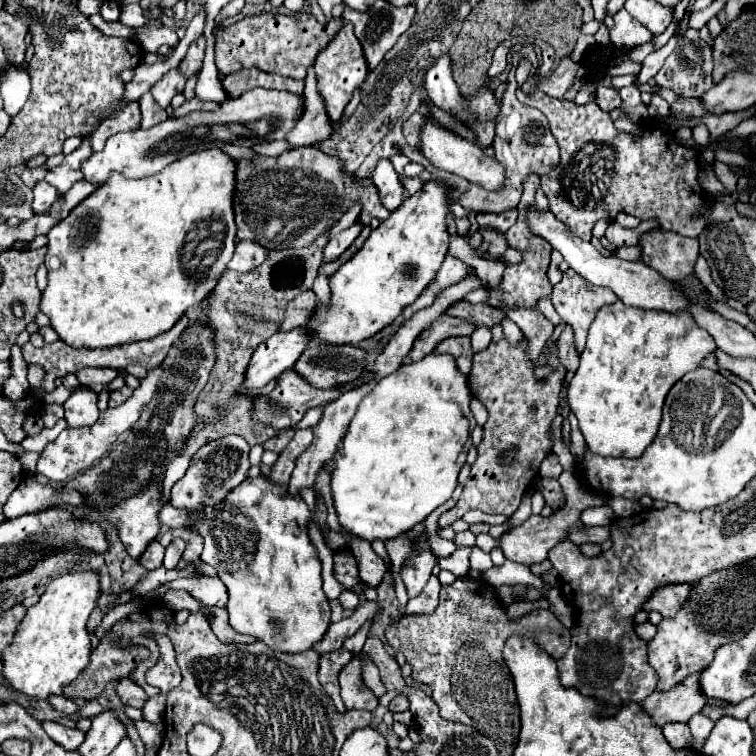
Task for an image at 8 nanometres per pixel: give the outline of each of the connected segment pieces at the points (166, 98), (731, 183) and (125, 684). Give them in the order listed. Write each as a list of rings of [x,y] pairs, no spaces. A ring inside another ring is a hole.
[[[169,70],[153,88],[151,88],[151,96],[155,98],[155,102],[161,108],[167,108],[171,104],[171,98],[175,94],[181,94],[185,86],[185,78],[179,74],[179,70]]]
[[[717,164],[717,166],[715,166],[715,174],[717,174],[717,178],[723,182],[723,186],[725,186],[729,192],[735,192],[735,190],[737,190],[737,180],[739,180],[739,178],[737,178],[733,172],[729,172],[725,164]]]
[[[125,678],[125,680],[119,682],[117,694],[121,696],[123,704],[133,706],[133,708],[143,708],[143,704],[149,700],[149,696],[145,694],[145,690],[139,688],[131,678]]]

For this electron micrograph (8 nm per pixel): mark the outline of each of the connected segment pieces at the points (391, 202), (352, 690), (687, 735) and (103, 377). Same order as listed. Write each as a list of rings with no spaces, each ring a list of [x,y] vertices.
[[[381,158],[377,164],[375,164],[375,170],[373,170],[373,176],[371,176],[373,184],[377,186],[379,190],[379,196],[381,196],[381,202],[383,206],[393,212],[395,208],[399,208],[405,200],[405,190],[403,190],[403,184],[399,180],[399,174],[395,172],[391,160],[387,158]]]
[[[353,656],[353,660],[343,666],[339,672],[339,684],[341,684],[341,698],[349,710],[375,710],[377,708],[377,696],[365,686],[361,676],[363,660],[361,656]]]
[[[667,724],[667,728],[663,728],[663,736],[673,748],[691,746],[691,740],[693,740],[687,724]]]
[[[81,368],[77,372],[77,378],[83,386],[95,386],[95,384],[109,384],[119,372],[113,368]]]

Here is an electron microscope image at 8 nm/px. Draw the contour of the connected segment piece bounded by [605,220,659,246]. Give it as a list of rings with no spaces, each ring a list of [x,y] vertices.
[[[648,220],[640,223],[636,228],[633,228],[633,230],[627,230],[627,228],[611,222],[609,228],[607,228],[607,232],[605,232],[605,238],[607,238],[613,246],[635,246],[641,234],[651,230],[651,228],[657,227],[659,227],[657,220]]]

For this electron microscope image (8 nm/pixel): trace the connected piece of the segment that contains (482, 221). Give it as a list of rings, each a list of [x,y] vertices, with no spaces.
[[[511,208],[507,212],[501,214],[477,214],[477,222],[479,226],[487,226],[487,228],[495,228],[501,232],[507,232],[507,228],[511,228],[517,220],[517,208]]]

